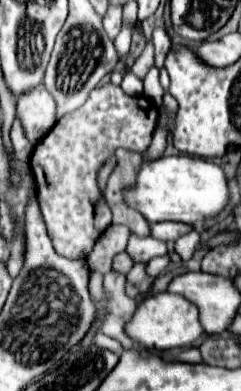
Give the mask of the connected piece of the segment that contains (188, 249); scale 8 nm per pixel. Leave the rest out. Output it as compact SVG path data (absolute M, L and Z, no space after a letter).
M192 230L190 234L186 234L186 236L182 236L182 238L178 238L178 240L176 240L174 250L176 250L176 252L178 252L178 256L186 262L186 260L190 260L190 258L194 256L194 252L196 252L198 244L200 244L200 234L198 234L196 230Z

